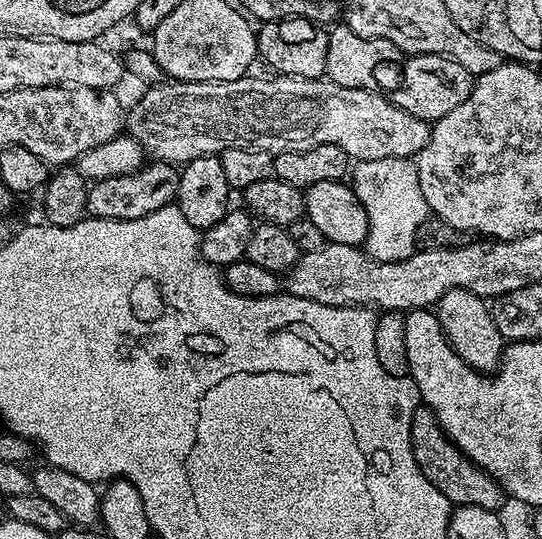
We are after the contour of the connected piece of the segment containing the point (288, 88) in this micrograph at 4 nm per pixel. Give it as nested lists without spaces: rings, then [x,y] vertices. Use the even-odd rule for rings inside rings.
[[[246,74],[231,82],[219,82],[218,80],[212,80],[211,82],[191,82],[190,80],[179,80],[149,86],[143,94],[143,98],[139,99],[138,104],[128,109],[128,135],[135,137],[139,142],[139,146],[145,149],[146,153],[154,161],[164,162],[174,166],[190,164],[191,161],[200,156],[216,156],[224,148],[258,148],[264,152],[276,154],[278,152],[290,152],[291,150],[311,150],[311,146],[319,146],[320,144],[339,146],[339,150],[343,150],[354,161],[374,160],[375,158],[395,158],[396,156],[413,158],[416,157],[418,152],[423,150],[423,146],[427,146],[427,142],[429,141],[430,121],[419,118],[415,114],[407,114],[407,110],[403,110],[397,104],[394,104],[388,95],[380,92],[372,92],[366,88],[339,86],[335,82],[331,82],[328,78],[316,80],[315,78],[299,78],[298,76],[282,76],[280,74],[268,74],[269,76],[253,75]]]

